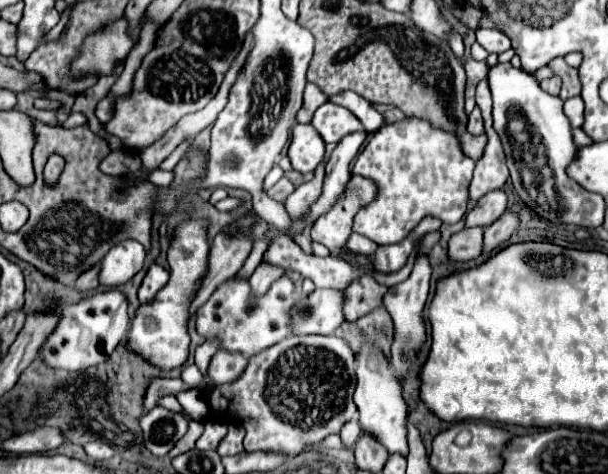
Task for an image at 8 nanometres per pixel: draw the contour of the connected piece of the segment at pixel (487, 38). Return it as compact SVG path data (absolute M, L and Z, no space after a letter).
M477 29L477 43L487 51L501 55L503 51L511 49L511 41L505 33L495 31L495 29Z

